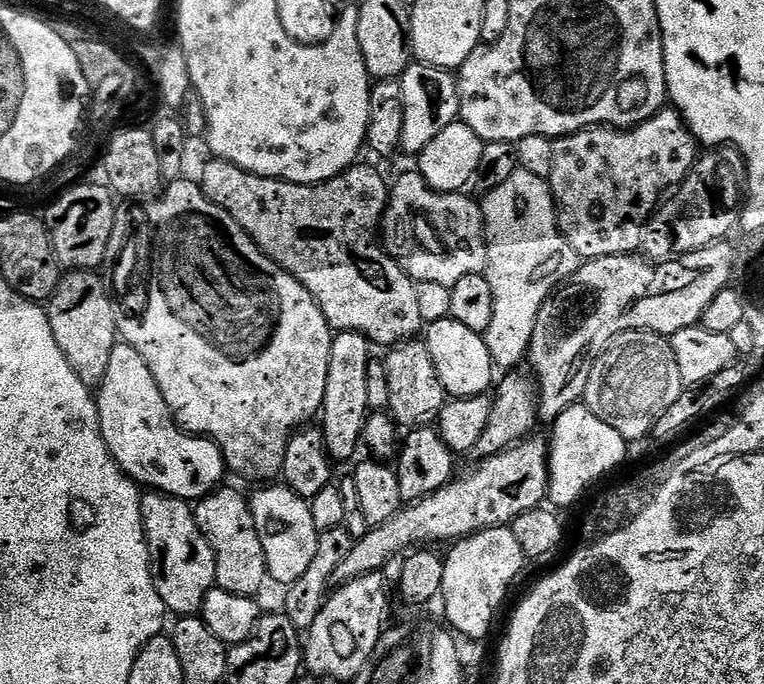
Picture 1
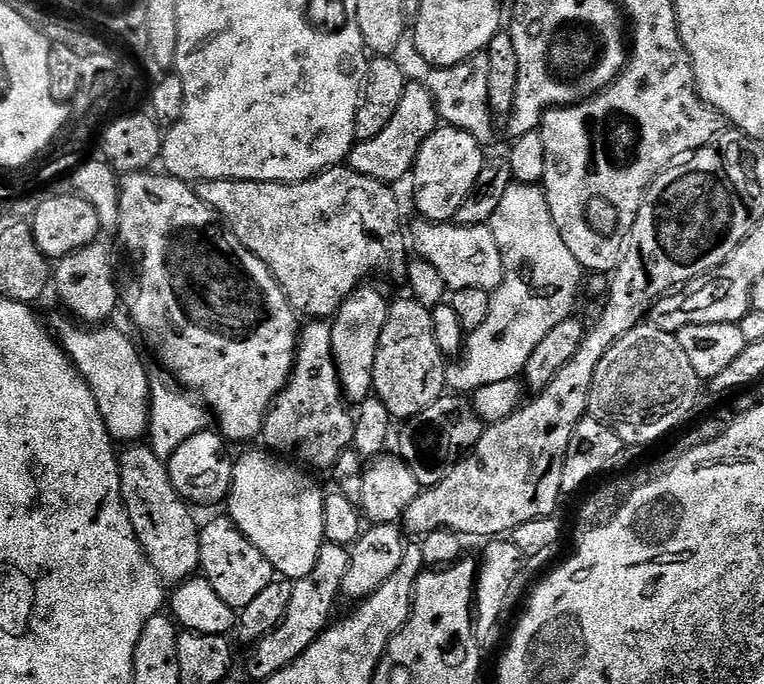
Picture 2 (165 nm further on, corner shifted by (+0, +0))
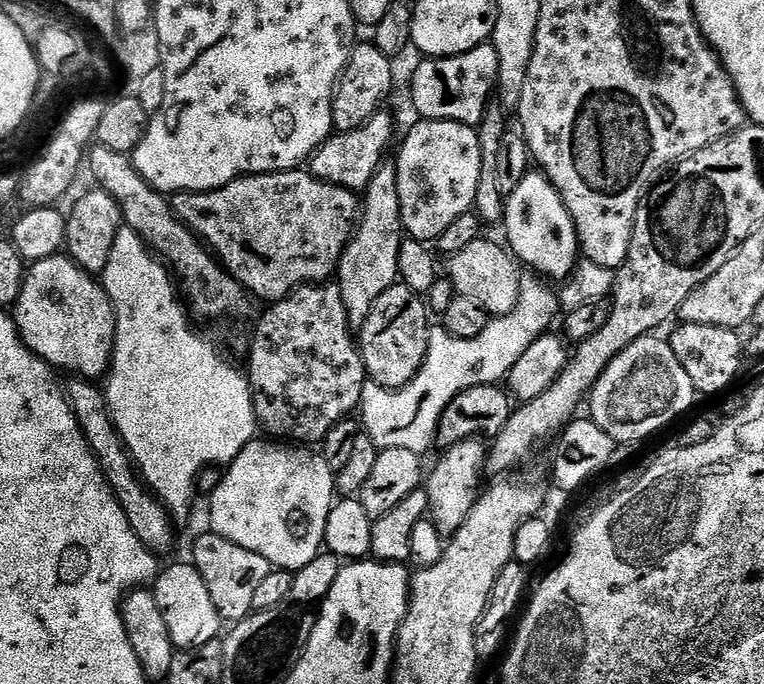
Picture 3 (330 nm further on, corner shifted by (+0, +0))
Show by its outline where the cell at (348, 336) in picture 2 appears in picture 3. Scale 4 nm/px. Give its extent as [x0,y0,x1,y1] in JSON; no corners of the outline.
[335,162,404,329]

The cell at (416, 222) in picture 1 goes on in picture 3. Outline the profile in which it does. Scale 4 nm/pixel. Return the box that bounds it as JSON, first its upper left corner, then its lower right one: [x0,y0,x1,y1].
[446,238,521,318]

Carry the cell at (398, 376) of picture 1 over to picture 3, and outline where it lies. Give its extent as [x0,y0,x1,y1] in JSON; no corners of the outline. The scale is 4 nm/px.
[358,282,430,388]

